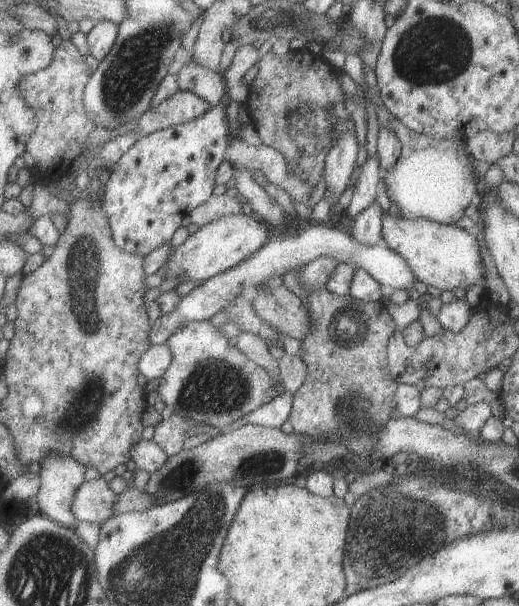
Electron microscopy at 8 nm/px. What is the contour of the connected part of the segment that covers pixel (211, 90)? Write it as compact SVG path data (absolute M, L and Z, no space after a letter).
M191 58L176 73L176 83L178 90L194 93L210 106L224 100L226 96L222 72L202 67L202 65L194 63L194 59Z

